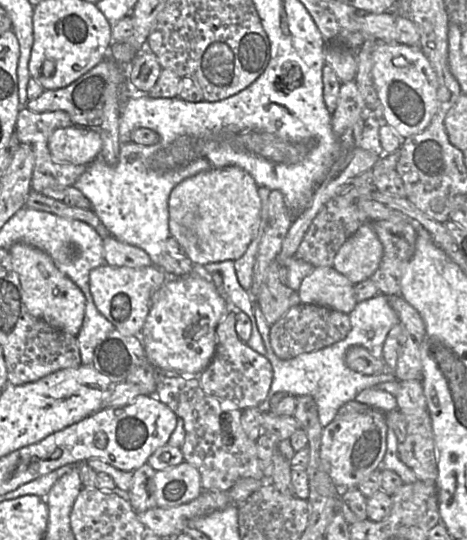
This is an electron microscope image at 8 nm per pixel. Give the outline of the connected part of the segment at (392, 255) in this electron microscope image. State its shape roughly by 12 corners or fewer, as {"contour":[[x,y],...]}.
{"contour":[[405,221],[368,222],[383,245],[370,279],[379,294],[400,295],[418,234]]}

